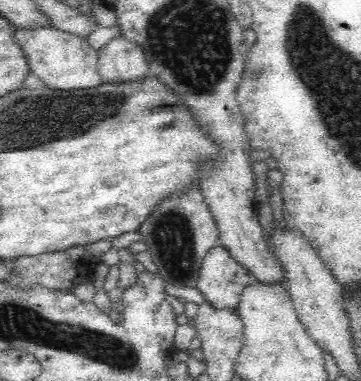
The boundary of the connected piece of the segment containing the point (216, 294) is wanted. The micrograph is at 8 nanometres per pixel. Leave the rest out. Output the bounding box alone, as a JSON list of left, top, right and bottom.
[196,239,249,308]

